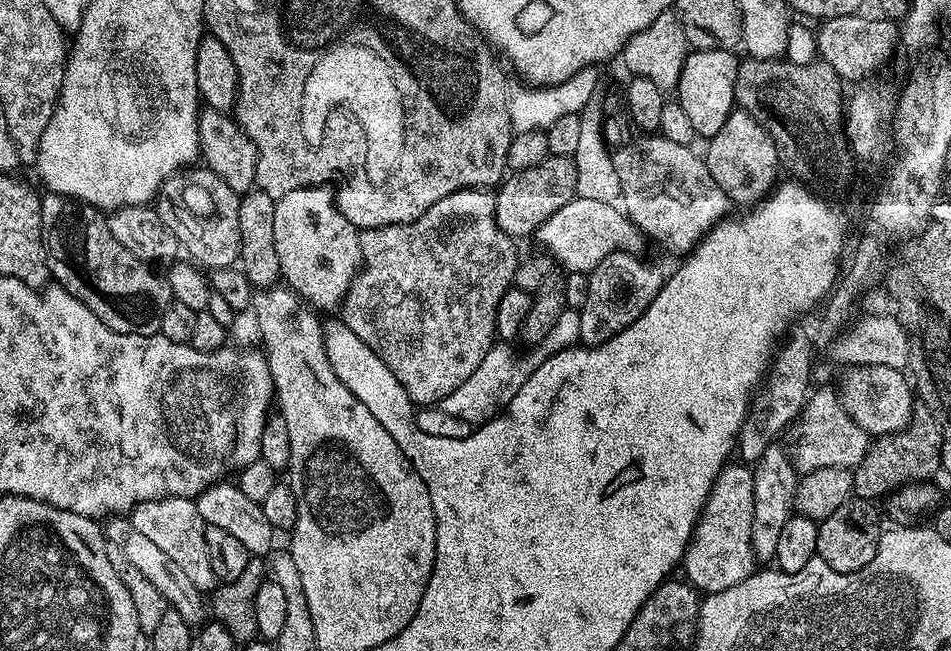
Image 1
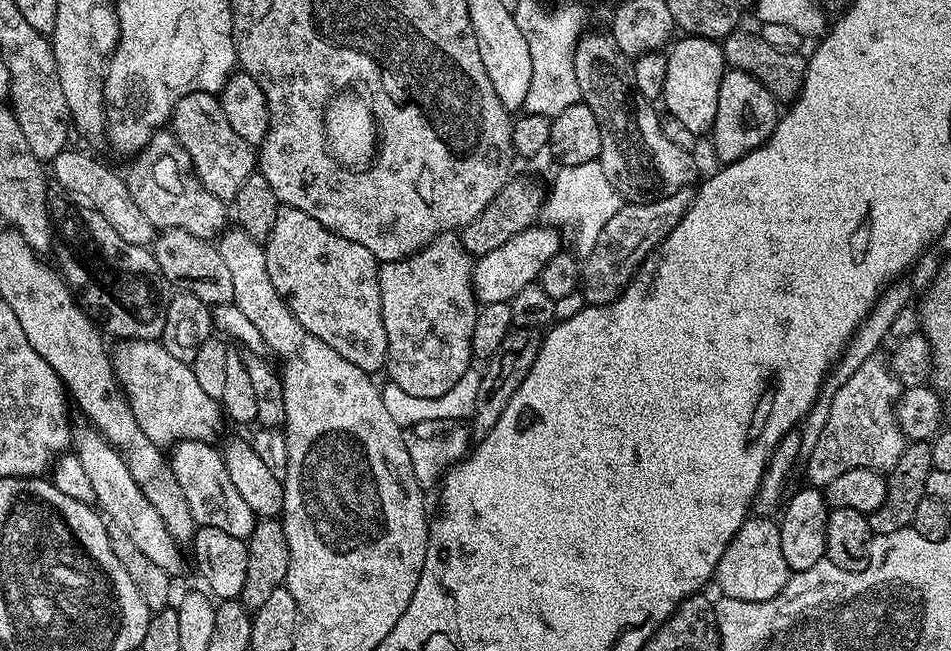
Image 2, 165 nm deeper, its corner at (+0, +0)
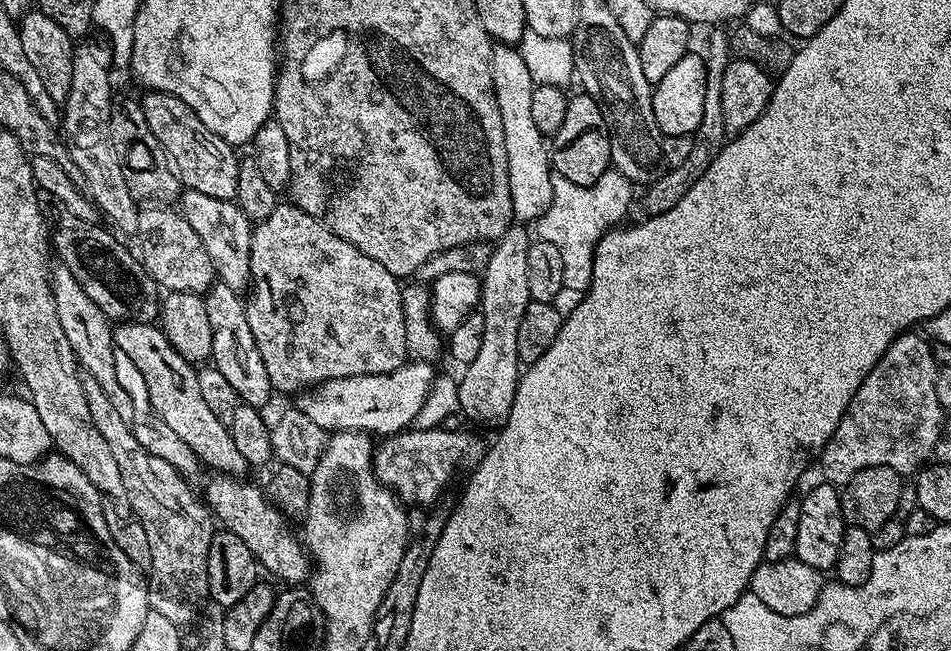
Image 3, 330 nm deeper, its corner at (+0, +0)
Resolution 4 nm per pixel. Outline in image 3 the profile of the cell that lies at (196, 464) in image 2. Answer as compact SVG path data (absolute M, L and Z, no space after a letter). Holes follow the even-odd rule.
M58 264L51 269L49 280L51 282L52 293L54 294L55 313L58 314L58 322L65 331L66 340L70 342L71 350L75 354L77 363L81 369L87 374L95 378L102 390L106 392L106 396L113 403L114 410L121 415L122 422L132 425L132 433L134 438L138 438L140 445L144 447L150 454L154 454L158 458L162 458L162 462L170 462L170 466L174 466L174 470L178 470L180 475L185 478L193 478L202 471L200 460L194 454L194 450L190 450L190 446L186 446L186 442L182 442L182 438L178 438L178 434L174 434L164 424L148 420L136 421L136 404L133 396L124 388L120 382L120 378L116 372L116 356L118 360L118 352L115 348L114 330L108 317L100 307L96 306L90 296L82 290L81 284L68 267Z

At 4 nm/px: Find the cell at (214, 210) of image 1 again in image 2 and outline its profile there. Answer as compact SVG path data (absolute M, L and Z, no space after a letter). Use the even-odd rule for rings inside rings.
M171 131L155 132L145 148L131 157L132 165L126 171L130 198L141 208L142 214L158 230L177 228L186 230L203 240L215 241L222 229L229 223L230 212L225 201L219 200L196 176L190 162L190 154L178 142Z

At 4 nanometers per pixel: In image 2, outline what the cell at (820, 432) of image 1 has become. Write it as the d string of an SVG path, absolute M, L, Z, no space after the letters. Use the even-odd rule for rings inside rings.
M880 358L870 359L862 366L858 366L858 370L850 374L846 386L842 386L838 394L834 394L834 402L830 406L830 418L826 418L826 426L822 426L818 446L814 446L814 450L807 453L807 483L823 490L830 482L834 482L834 478L846 474L846 470L872 468L881 474L891 470L898 462L898 458L902 458L906 447L906 441L896 417L896 404L900 401L901 391L902 385L897 375L885 361L883 364Z

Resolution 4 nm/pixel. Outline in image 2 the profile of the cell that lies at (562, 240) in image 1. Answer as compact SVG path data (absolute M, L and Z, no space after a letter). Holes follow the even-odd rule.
M533 226L514 234L503 246L490 250L490 254L479 257L472 266L472 289L480 304L490 302L509 303L522 290L522 286L537 283L540 272L562 250L561 233L551 226Z

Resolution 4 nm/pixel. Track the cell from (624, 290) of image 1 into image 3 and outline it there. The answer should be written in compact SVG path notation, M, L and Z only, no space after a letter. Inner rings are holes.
M724 30L713 31L716 33L708 40L708 52L703 53L706 66L706 103L702 109L702 122L698 122L698 130L691 135L690 155L684 159L682 166L668 168L663 175L647 185L644 208L648 216L657 216L670 210L670 206L674 206L674 202L678 202L678 198L682 198L682 194L686 194L686 190L690 190L690 186L698 182L702 174L706 174L710 162L724 149L729 139L730 133L726 130L722 118L722 74L726 74L726 66L730 59L730 36L727 31L722 31Z

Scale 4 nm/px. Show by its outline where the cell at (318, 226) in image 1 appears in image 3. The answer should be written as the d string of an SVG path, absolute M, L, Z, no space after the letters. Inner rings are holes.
M291 202L277 203L274 214L270 218L259 221L253 227L250 242L250 293L246 300L248 317L250 318L250 334L254 334L254 342L258 346L258 354L262 354L262 362L266 366L266 374L270 374L270 382L277 393L299 393L309 386L323 384L325 380L334 378L350 378L351 376L369 376L370 374L386 374L398 370L408 360L406 350L406 318L402 310L402 284L382 262L374 262L358 246L346 242L346 238L338 238L318 218L306 214L301 208Z

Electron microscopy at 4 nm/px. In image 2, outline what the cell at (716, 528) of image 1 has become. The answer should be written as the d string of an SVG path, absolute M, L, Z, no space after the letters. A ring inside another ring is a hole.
M749 515L726 546L716 567L714 584L720 587L721 597L738 598L742 602L762 602L774 598L786 586L790 569L782 554L780 525L775 519Z

